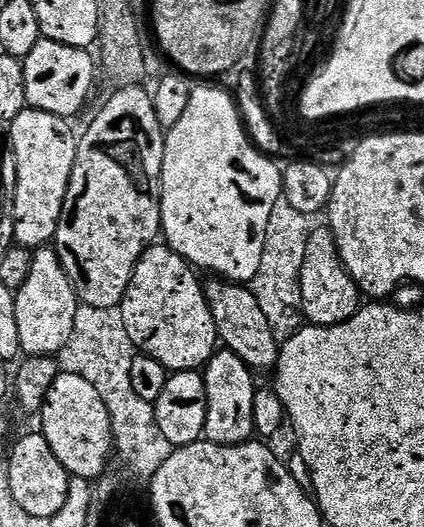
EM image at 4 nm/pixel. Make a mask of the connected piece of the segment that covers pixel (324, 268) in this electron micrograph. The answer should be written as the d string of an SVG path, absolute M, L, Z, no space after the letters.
M313 230L306 253L302 257L302 269L298 289L300 290L300 315L305 324L316 329L338 327L354 318L358 310L358 296L350 277L342 269L336 252L336 242L331 230Z

